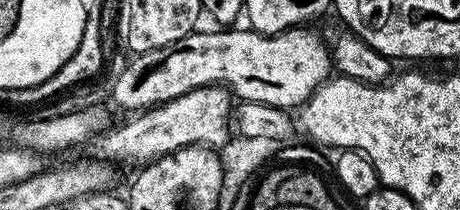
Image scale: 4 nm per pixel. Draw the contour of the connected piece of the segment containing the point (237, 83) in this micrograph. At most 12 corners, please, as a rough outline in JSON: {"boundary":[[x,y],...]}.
{"boundary":[[312,29],[193,33],[132,60],[112,103],[199,87],[299,109],[334,71]]}

